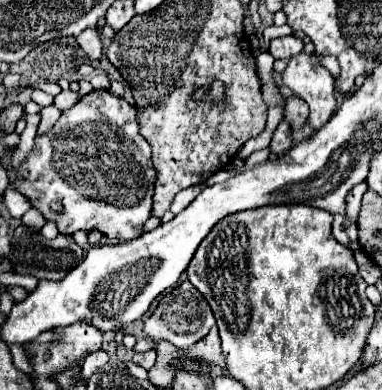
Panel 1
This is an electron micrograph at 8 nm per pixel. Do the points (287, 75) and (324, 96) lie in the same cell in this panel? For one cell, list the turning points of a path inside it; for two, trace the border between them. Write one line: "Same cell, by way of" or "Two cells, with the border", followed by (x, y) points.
Same cell, by way of (310, 83)

